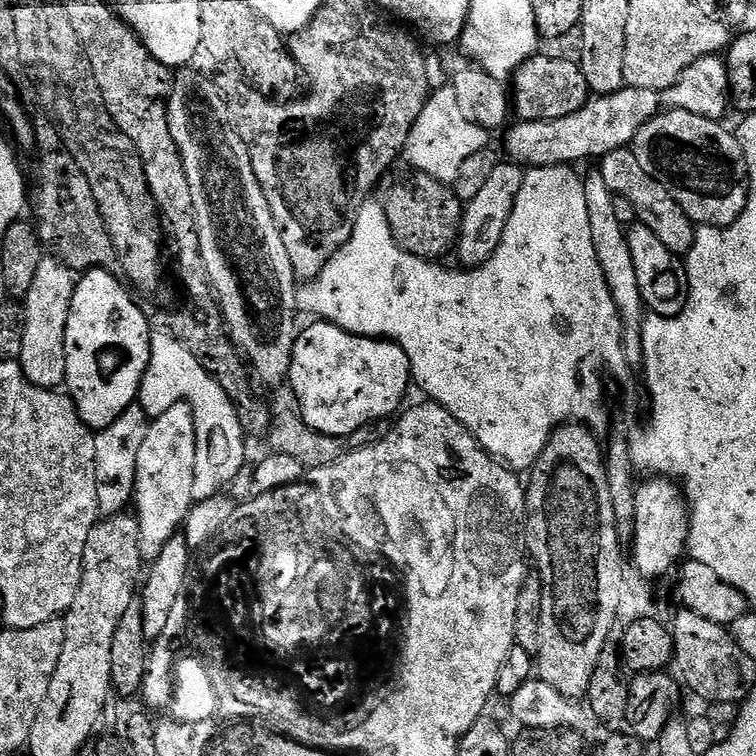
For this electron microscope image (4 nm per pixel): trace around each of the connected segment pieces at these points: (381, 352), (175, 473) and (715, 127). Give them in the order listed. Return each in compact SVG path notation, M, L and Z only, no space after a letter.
M327 322L312 323L316 324L297 335L292 365L288 371L287 383L292 384L292 392L300 403L300 417L322 434L345 438L362 426L387 421L387 416L395 417L401 411L400 403L408 392L408 384L410 388L413 383L412 363L406 350L402 350L400 344L393 344L391 340L359 336Z
M183 402L170 406L166 414L155 417L148 425L146 440L139 451L134 495L134 515L140 521L140 554L151 562L162 554L162 546L170 542L184 527L184 520L193 506L194 458L196 457L196 427L194 410Z
M669 108L646 122L630 145L642 170L670 190L670 198L697 226L730 226L748 205L750 177L740 137L724 126L721 121L690 114L690 110Z

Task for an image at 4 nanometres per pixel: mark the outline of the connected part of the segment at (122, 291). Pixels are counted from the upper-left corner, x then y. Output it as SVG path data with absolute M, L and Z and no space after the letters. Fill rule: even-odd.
M94 268L91 272L83 273L77 279L74 298L70 302L70 318L66 322L66 378L64 382L66 391L71 396L78 414L82 418L82 422L86 422L88 428L103 430L110 427L128 407L137 403L138 397L142 392L144 375L150 362L150 346L152 345L153 335L153 329L150 327L148 319L144 317L143 307L138 303L137 297L126 287L124 281L114 278L106 270L102 270L101 268Z

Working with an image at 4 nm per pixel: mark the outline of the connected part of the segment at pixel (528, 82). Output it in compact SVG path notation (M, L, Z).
M537 54L531 56L510 80L510 100L514 105L515 115L517 112L520 120L566 118L566 114L582 110L589 99L586 78L575 59L563 60L560 56Z

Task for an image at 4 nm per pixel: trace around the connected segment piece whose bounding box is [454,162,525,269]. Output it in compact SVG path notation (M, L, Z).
M498 162L494 166L494 171L490 174L490 179L482 186L479 194L474 194L472 200L464 204L464 217L460 227L460 239L457 240L454 249L455 255L460 255L460 260L465 269L483 268L496 255L498 246L502 242L502 234L506 230L506 222L510 222L510 214L514 210L514 202L518 198L518 192L522 190L525 169L515 162Z

